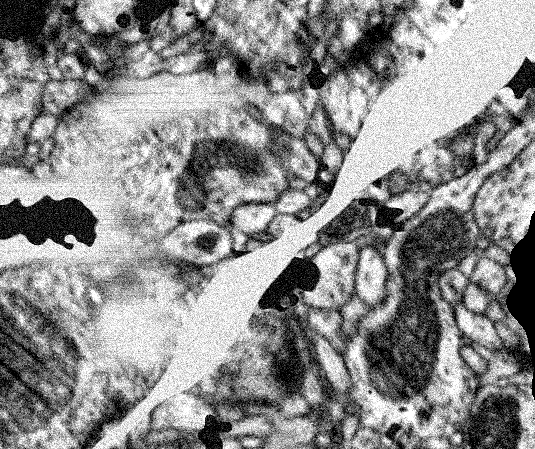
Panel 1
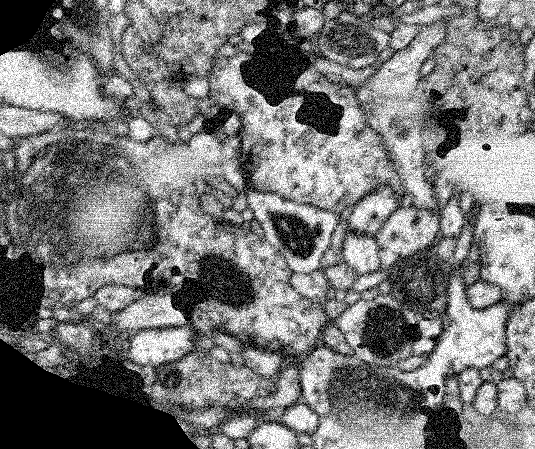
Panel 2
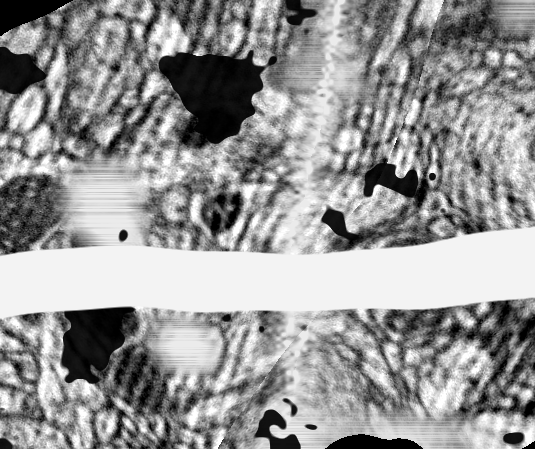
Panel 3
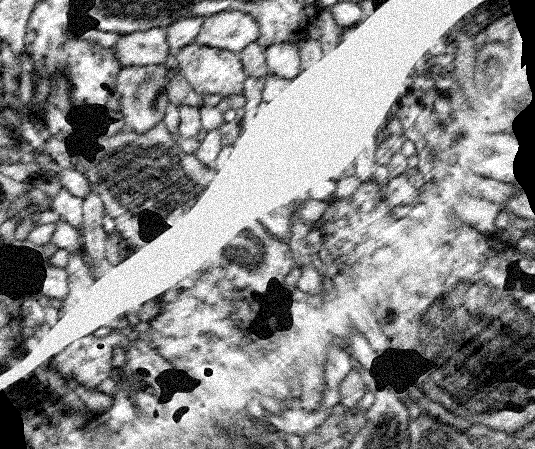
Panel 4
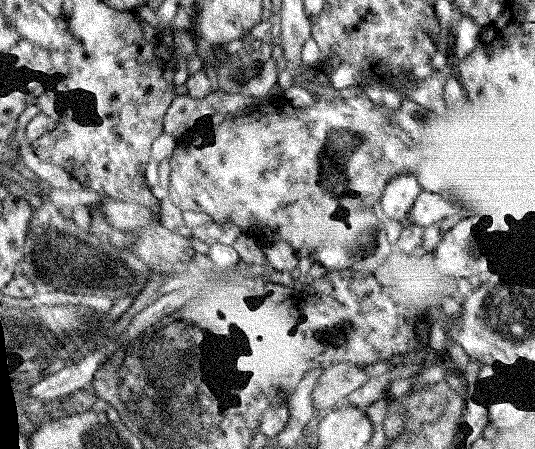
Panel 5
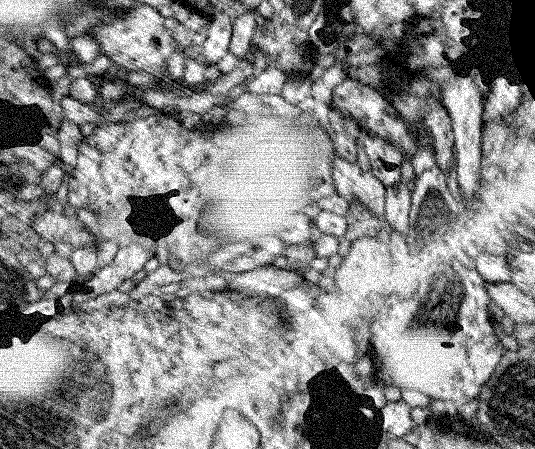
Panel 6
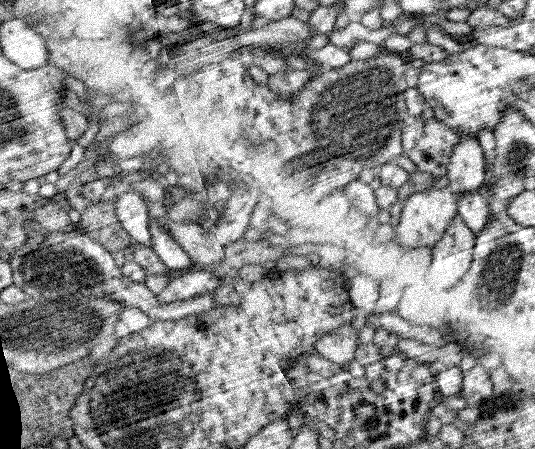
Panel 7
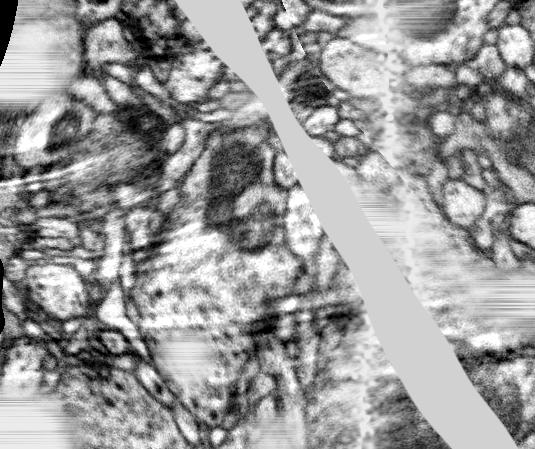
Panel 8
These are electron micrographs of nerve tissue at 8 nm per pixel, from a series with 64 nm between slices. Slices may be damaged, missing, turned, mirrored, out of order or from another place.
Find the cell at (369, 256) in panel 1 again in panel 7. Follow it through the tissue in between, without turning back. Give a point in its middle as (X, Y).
(454, 254)

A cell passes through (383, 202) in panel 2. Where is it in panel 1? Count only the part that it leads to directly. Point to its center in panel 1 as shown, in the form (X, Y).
(250, 219)

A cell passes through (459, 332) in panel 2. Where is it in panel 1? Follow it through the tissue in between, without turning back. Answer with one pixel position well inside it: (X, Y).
(415, 375)

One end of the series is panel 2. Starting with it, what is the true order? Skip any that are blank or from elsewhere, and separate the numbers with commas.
2, 3, 5, 1, 8, 6, 4, 7

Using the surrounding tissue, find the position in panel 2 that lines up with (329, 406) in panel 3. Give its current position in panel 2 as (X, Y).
(489, 66)

